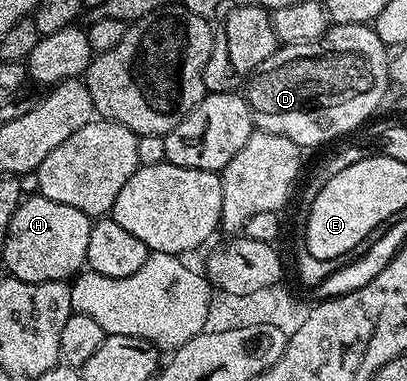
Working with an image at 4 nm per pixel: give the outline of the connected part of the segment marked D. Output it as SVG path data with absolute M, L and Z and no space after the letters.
M367 24L332 25L317 40L305 44L280 45L259 65L245 86L255 130L289 136L300 148L323 146L355 130L379 105L389 87L389 50Z

